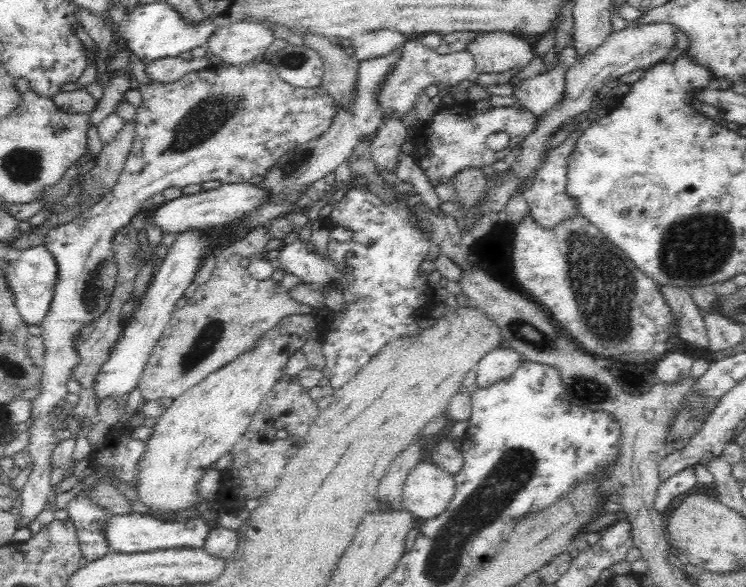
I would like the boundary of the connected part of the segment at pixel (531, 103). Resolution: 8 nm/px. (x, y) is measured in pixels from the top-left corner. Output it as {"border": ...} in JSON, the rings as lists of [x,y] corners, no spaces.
{"border":[[[565,46],[559,64],[548,73],[540,73],[515,85],[515,97],[534,115],[540,117],[555,109],[563,100],[567,70],[577,60],[574,47]]]}

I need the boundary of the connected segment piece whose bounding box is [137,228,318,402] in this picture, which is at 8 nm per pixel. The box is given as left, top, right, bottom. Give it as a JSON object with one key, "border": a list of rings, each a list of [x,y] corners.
{"border":[[[258,228],[238,240],[234,245],[216,251],[216,269],[213,270],[211,278],[198,286],[191,297],[186,298],[187,303],[181,310],[175,309],[170,324],[164,330],[164,336],[160,337],[156,343],[151,357],[144,367],[144,372],[137,384],[143,402],[161,398],[172,400],[178,398],[183,392],[202,382],[209,374],[220,370],[229,362],[235,361],[241,354],[251,351],[260,338],[266,336],[270,330],[274,330],[284,318],[318,312],[318,310],[290,297],[284,291],[284,287],[279,283],[274,283],[271,278],[263,281],[256,280],[248,272],[248,269],[240,266],[241,259],[255,257],[266,249],[273,239],[268,232],[267,228]]]}

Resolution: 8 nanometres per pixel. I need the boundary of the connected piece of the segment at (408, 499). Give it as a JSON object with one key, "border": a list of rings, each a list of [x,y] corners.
{"border":[[[422,460],[406,476],[400,501],[415,518],[432,518],[444,512],[454,490],[452,475]]]}

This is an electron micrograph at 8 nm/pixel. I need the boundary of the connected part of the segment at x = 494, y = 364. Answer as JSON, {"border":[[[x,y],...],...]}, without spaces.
{"border":[[[500,347],[485,354],[476,364],[476,388],[488,388],[508,378],[520,365],[521,354],[514,349]]]}

